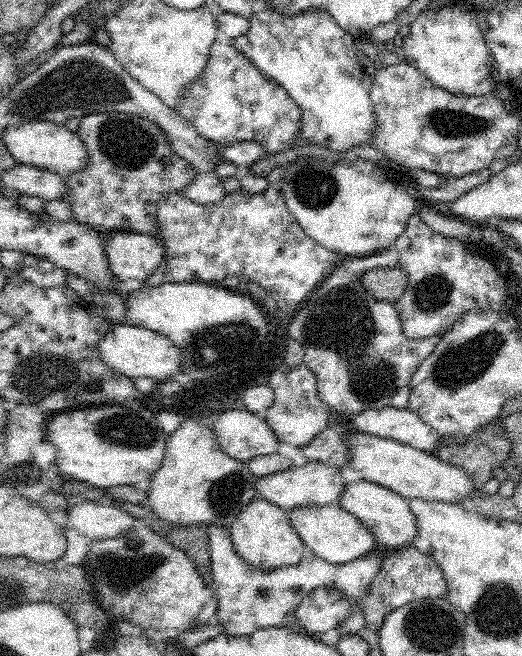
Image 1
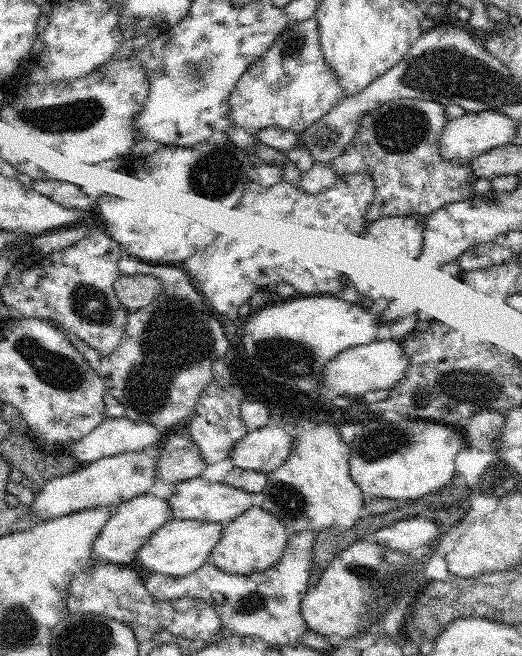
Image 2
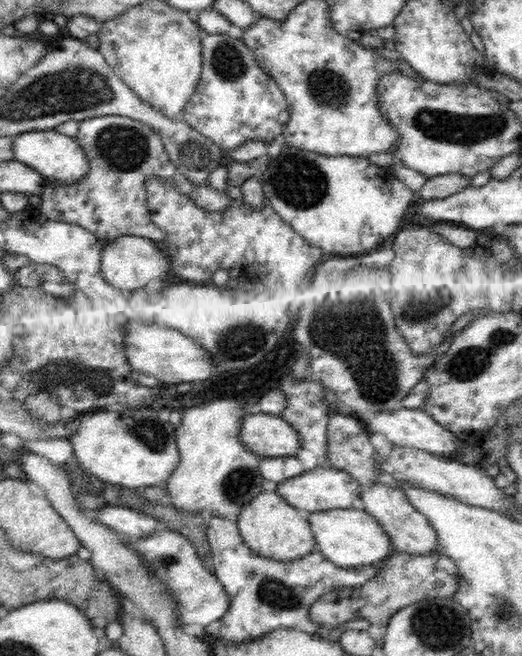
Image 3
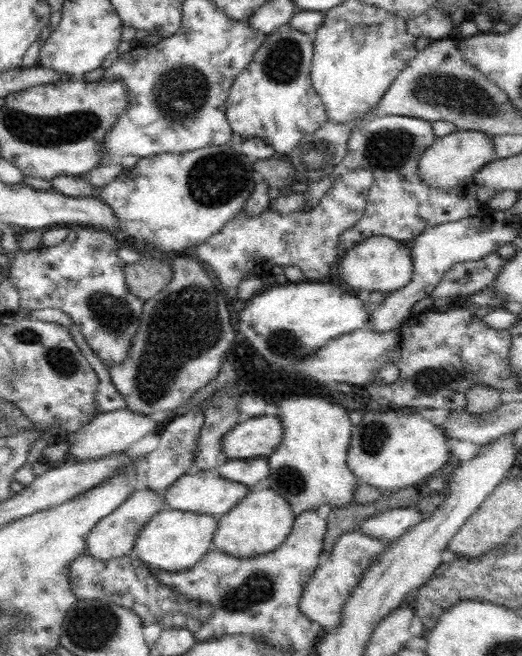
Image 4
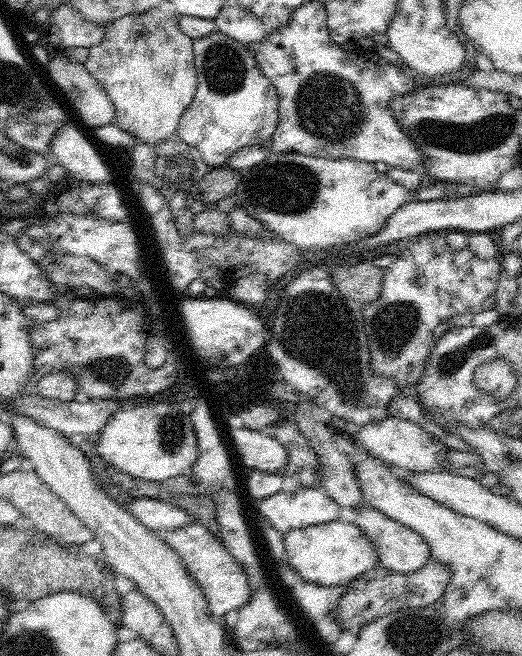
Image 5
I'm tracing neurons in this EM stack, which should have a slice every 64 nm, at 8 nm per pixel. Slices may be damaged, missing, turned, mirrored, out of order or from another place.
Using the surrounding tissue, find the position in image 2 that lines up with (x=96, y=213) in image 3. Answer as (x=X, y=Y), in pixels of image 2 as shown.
(x=426, y=193)

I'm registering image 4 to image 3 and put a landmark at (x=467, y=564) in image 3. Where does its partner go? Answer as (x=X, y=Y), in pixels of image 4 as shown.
(x=62, y=565)

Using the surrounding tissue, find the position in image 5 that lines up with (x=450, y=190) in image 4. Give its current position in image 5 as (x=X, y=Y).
(x=88, y=181)

